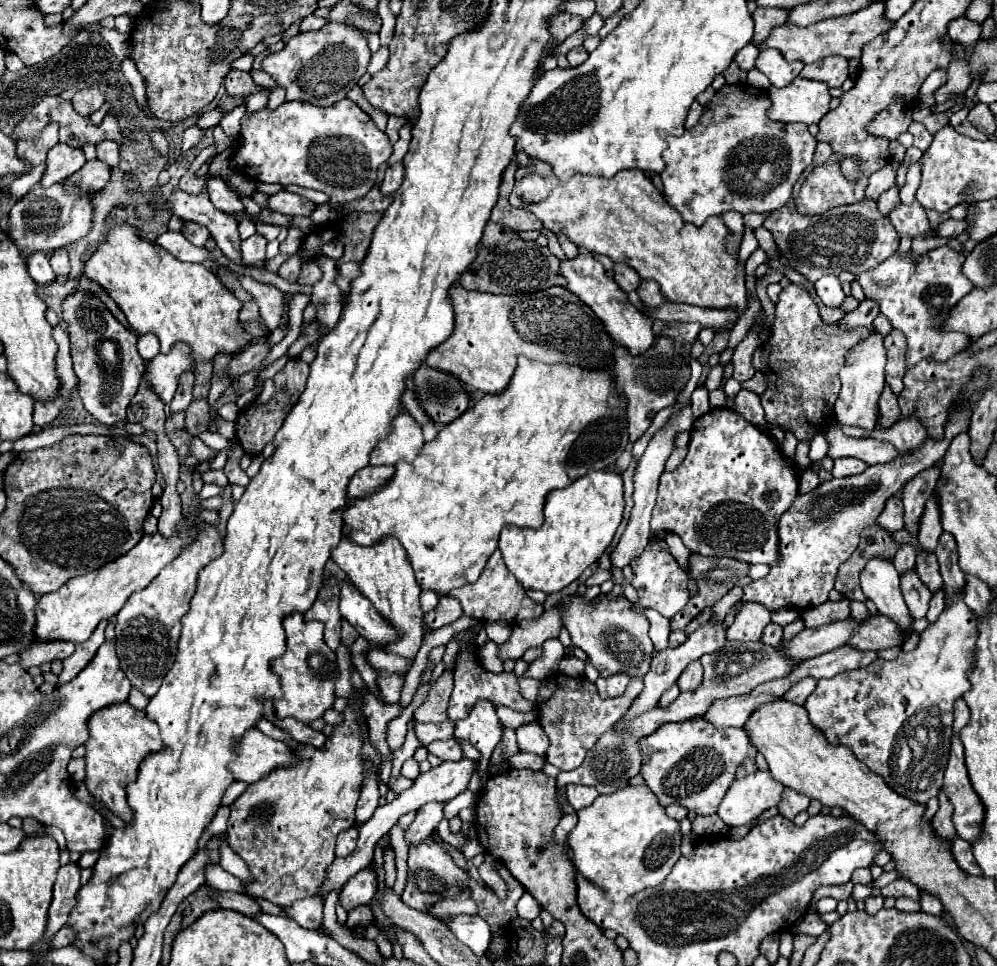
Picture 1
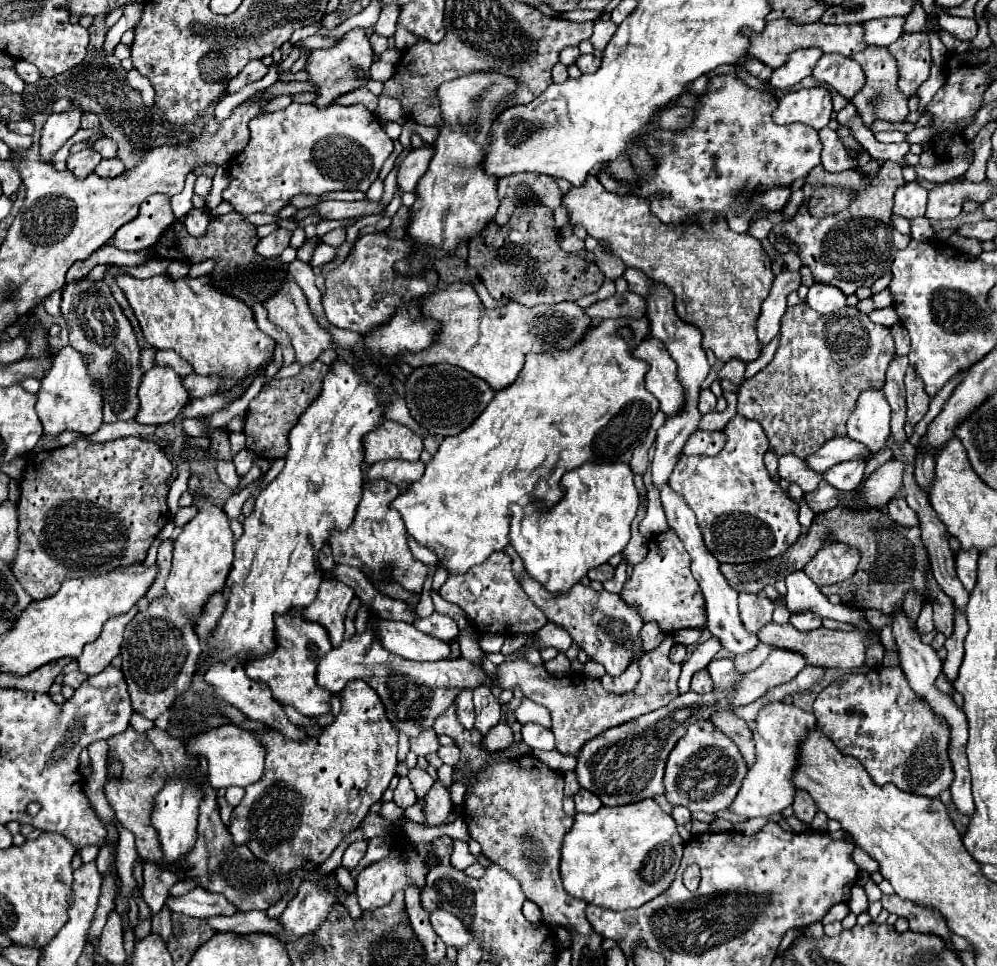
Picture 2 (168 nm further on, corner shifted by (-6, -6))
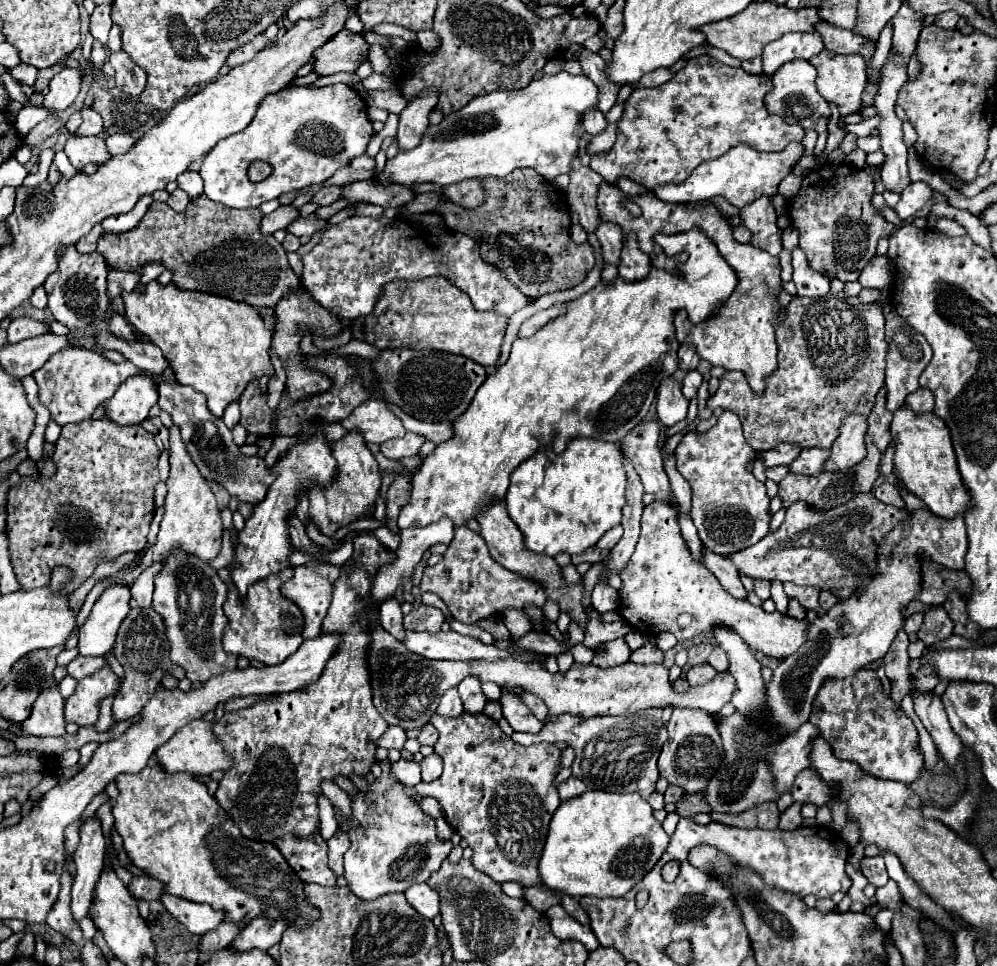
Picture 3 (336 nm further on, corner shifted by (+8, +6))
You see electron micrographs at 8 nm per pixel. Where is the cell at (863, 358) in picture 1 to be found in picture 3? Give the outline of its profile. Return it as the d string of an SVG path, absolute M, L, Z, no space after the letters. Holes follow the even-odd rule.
M848 415L840 427L840 437L834 441L828 463L824 463L824 471L838 473L858 465L866 457L864 435L866 435L866 417Z

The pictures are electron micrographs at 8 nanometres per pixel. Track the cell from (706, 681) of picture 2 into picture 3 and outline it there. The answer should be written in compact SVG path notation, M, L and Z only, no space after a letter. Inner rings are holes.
M704 663L704 665L696 665L696 667L692 667L690 671L688 671L688 683L692 685L692 687L696 687L696 685L704 685L704 683L708 683L708 681L712 681L712 677L716 677L716 669L712 667L712 665L708 665L708 663Z

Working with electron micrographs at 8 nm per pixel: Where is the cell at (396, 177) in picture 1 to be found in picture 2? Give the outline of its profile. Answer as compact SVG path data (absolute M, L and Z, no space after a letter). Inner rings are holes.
M430 145L422 147L422 149L412 149L408 153L408 157L398 165L398 185L402 191L414 191L418 179L426 173L428 169L428 163L430 163L430 155L432 155L432 149Z

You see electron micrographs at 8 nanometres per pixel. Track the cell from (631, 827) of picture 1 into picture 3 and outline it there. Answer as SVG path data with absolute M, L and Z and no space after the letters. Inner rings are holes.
M586 791L580 797L562 801L556 809L542 857L538 861L538 873L546 887L562 891L570 897L624 897L660 859L668 847L668 835L662 825L652 817L652 807L640 793L608 793L608 791Z

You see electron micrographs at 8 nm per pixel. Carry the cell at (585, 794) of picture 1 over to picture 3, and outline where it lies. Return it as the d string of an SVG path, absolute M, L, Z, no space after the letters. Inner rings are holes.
M572 775L570 779L566 779L566 781L562 781L562 783L558 785L558 791L560 791L560 797L562 797L562 801L566 801L566 799L572 799L572 797L578 797L578 795L582 795L586 789L588 789L588 787L584 785L584 781L576 779L574 775Z

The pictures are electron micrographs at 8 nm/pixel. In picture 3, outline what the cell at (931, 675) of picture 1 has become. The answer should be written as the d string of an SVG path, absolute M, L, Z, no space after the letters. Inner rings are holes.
M862 669L856 675L846 677L846 679L834 679L834 681L828 679L812 703L810 723L814 723L820 729L820 735L832 745L834 755L838 759L854 761L856 765L860 765L866 773L870 773L874 777L912 783L920 775L920 767L924 765L924 757L916 749L918 731L916 731L912 719L906 717L902 709L896 709L890 697L884 697L882 683L878 681L876 671L872 669Z

